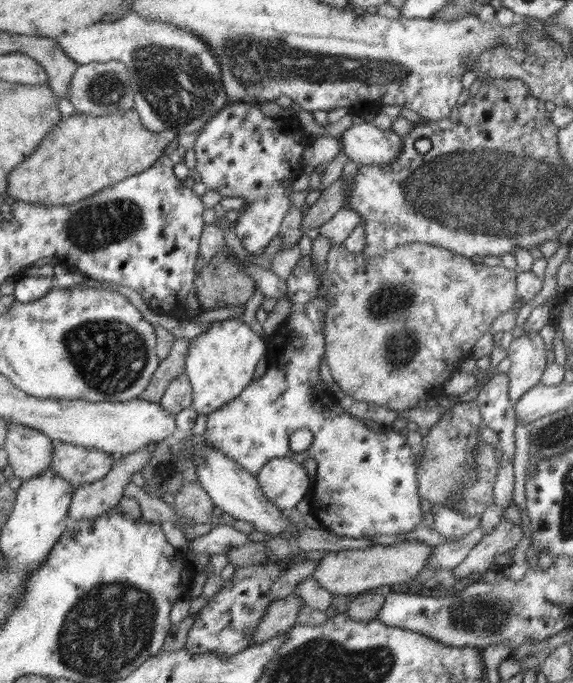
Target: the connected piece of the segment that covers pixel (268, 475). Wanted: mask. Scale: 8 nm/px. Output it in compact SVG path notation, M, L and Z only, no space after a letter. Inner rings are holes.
M273 458L266 461L266 464L255 475L262 492L270 503L276 504L280 511L289 512L295 510L296 505L310 495L311 480L302 463L294 462L289 458Z

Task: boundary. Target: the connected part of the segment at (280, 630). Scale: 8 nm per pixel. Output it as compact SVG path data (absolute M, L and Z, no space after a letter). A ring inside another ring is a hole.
M294 593L272 602L257 624L250 646L285 634L297 623L297 614L302 605L303 600Z

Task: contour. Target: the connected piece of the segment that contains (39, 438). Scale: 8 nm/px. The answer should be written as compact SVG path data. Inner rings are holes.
M7 422L3 449L7 452L7 459L14 470L14 476L20 478L22 482L51 468L52 440L33 428Z

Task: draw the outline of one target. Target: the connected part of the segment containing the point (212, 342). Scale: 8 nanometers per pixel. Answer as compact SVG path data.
M239 316L214 321L201 334L189 340L185 375L192 385L191 407L197 414L210 414L234 400L253 381L258 360L267 354L267 345Z

